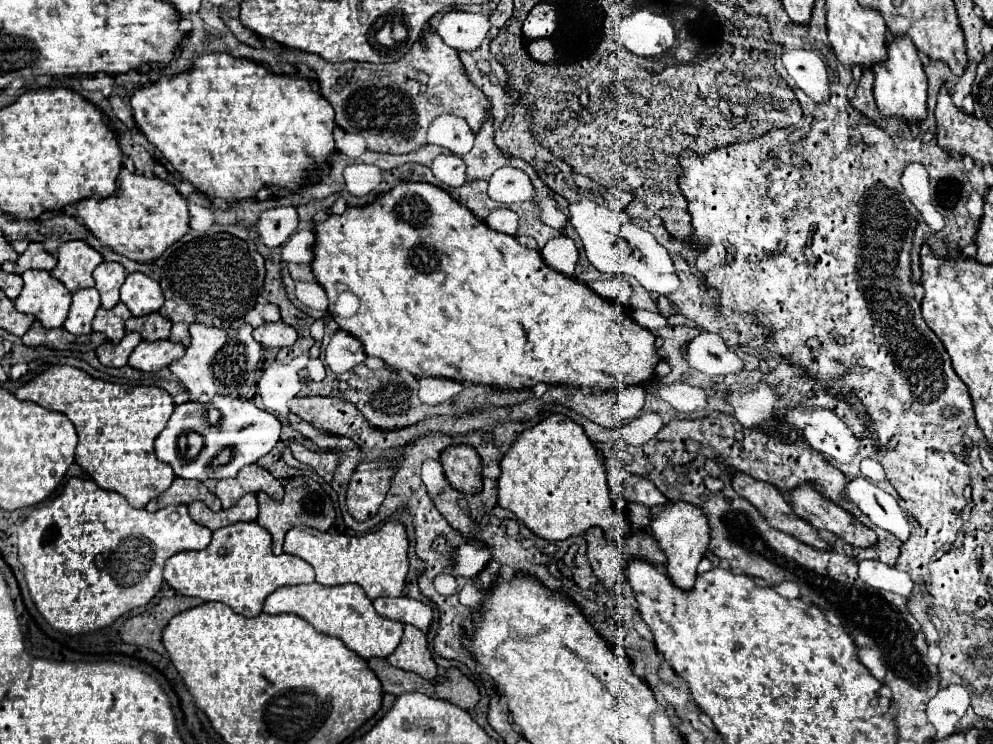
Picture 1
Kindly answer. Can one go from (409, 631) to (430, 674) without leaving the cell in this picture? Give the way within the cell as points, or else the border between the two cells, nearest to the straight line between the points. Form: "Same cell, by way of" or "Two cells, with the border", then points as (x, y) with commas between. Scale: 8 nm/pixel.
Same cell, by way of (416, 648)

